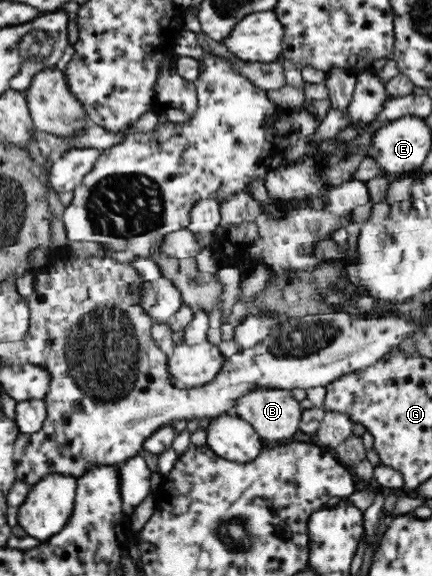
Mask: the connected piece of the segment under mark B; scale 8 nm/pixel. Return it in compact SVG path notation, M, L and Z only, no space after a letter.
M258 387L239 398L232 413L248 421L263 441L285 443L298 433L303 409L290 390Z

